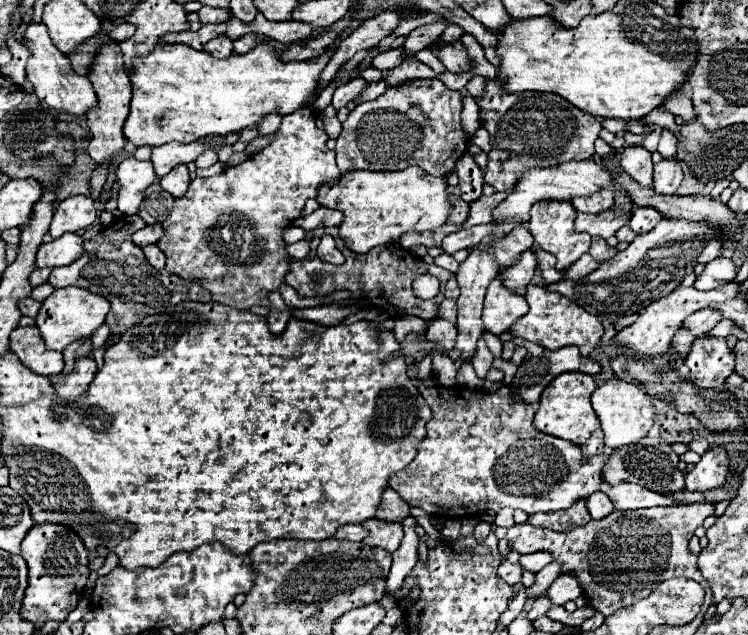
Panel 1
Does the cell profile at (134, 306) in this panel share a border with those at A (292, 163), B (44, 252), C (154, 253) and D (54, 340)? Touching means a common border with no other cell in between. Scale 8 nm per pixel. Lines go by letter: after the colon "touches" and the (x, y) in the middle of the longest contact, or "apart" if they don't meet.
A: touches (185, 280)
B: touches (75, 260)
C: touches (149, 262)
D: touches (92, 292)

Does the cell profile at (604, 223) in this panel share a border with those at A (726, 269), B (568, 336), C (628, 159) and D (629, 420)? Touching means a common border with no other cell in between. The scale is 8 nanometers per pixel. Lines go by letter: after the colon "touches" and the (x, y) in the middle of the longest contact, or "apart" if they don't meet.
A: apart
B: apart
C: apart
D: apart

